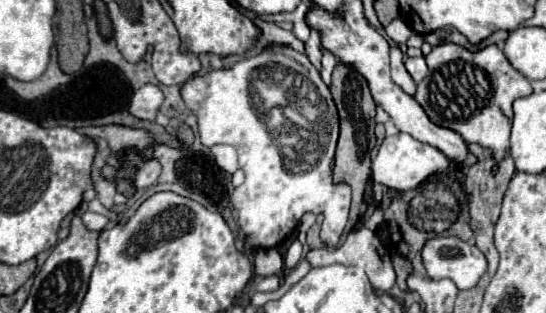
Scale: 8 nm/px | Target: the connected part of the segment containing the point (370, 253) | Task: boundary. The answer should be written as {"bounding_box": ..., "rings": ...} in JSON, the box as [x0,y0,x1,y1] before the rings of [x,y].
{"bounding_box":[307,207,396,293],"rings":[[[377,207],[374,213],[363,222],[366,227],[361,227],[359,231],[351,231],[349,237],[347,237],[347,241],[341,247],[333,249],[333,251],[329,251],[329,249],[313,249],[313,251],[309,251],[309,255],[307,255],[309,263],[313,267],[325,267],[325,265],[333,265],[333,263],[341,263],[341,265],[363,265],[363,269],[365,269],[365,273],[367,273],[373,289],[387,293],[396,284],[396,274],[393,269],[391,257],[385,257],[385,255],[381,257],[381,249],[385,249],[385,247],[381,245],[381,241],[373,233],[383,221],[383,211],[380,207]]]}

